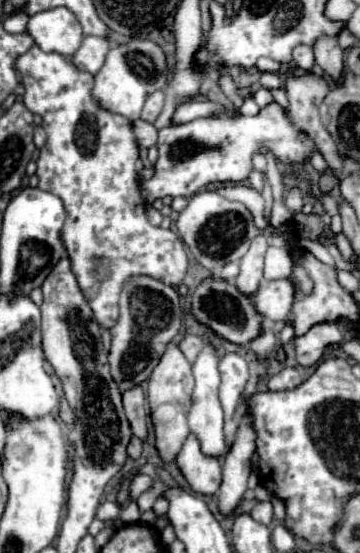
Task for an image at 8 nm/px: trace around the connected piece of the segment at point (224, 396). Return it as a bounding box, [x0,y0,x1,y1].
[219,353,249,423]

